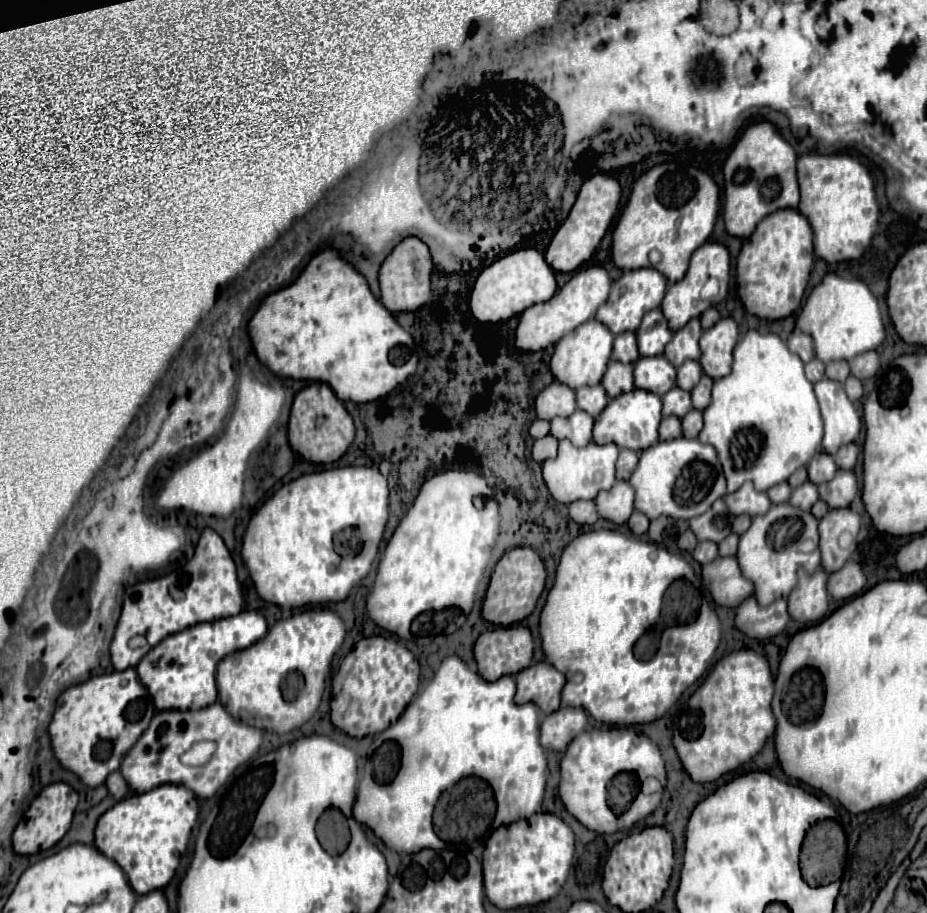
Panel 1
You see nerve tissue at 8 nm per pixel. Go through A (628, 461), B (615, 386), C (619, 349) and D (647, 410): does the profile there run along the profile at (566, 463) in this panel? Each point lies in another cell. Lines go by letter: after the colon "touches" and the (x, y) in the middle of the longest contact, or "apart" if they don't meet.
A: touches (615, 464)
B: apart
C: apart
D: touches (606, 443)

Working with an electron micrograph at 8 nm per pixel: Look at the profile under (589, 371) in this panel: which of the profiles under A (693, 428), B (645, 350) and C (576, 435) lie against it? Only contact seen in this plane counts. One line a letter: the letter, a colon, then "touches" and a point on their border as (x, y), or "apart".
A: apart
B: apart
C: apart

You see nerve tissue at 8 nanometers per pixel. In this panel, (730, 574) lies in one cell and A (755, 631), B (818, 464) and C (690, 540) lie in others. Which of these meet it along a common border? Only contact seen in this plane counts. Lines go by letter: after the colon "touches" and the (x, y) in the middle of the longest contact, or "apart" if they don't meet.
A: touches (742, 601)
B: apart
C: apart

